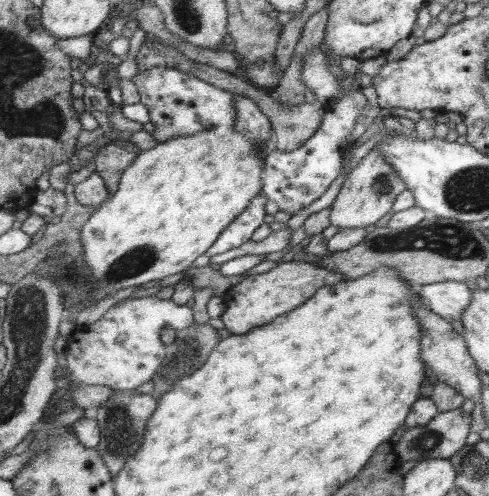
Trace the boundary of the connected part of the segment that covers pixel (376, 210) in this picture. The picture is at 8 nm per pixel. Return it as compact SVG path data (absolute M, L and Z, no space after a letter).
M370 150L346 177L344 186L331 206L330 223L342 230L376 225L393 208L398 194L405 189L404 182L384 160L384 156L376 150Z

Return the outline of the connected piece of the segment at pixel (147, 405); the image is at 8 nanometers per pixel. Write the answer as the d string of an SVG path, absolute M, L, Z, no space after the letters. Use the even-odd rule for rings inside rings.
M118 391L106 400L104 406L97 408L97 417L95 418L98 426L101 427L100 444L95 448L103 463L109 468L110 474L115 476L126 466L128 456L138 452L142 446L144 434L146 434L146 422L154 414L157 408L157 399L148 393L135 391Z

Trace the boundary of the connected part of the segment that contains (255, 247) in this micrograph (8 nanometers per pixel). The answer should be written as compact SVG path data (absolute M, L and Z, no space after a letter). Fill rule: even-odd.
M284 224L281 229L271 231L271 234L263 240L256 242L249 241L229 252L224 252L223 254L212 257L211 264L217 267L219 264L224 264L224 262L233 260L237 257L244 257L247 255L258 256L280 252L288 247L291 241L291 234L292 232L290 232L290 229Z

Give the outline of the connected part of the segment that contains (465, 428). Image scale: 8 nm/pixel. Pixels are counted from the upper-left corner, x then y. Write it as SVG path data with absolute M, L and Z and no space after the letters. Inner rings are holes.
M454 408L448 412L438 412L428 424L417 427L405 426L404 434L394 444L395 454L401 463L417 462L433 459L450 459L456 452L466 446L466 438L470 431L472 414L463 408Z

